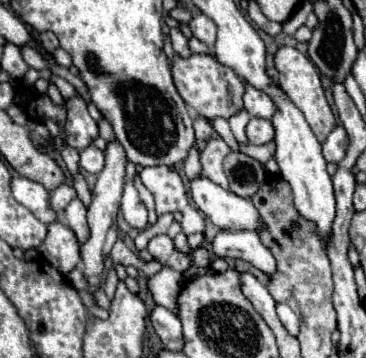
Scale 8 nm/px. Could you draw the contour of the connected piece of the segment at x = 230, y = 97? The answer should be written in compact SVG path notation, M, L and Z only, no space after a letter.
M174 54L172 78L182 100L208 122L216 118L228 120L230 116L244 110L244 102L242 102L242 96L246 90L244 80L232 68L220 64L214 54L192 54L190 58L182 58L180 54Z

